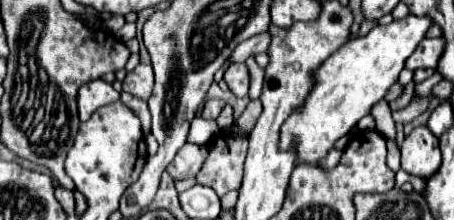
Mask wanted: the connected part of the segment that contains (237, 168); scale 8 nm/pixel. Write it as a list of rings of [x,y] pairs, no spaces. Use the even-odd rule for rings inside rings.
[[[217,136],[209,146],[209,158],[197,174],[197,182],[211,186],[219,196],[229,190],[239,188],[245,162],[245,140],[231,140],[227,136]]]

